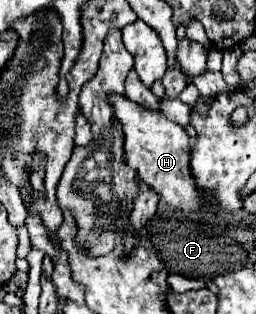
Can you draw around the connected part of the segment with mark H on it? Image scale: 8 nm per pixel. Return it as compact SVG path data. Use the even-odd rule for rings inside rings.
M111 94L109 104L113 108L115 118L123 126L125 132L125 158L127 164L139 174L143 182L147 182L167 204L173 208L181 208L185 212L195 212L197 206L203 204L201 192L195 188L195 180L189 172L189 136L177 124L167 120L161 112L143 108L121 94Z

